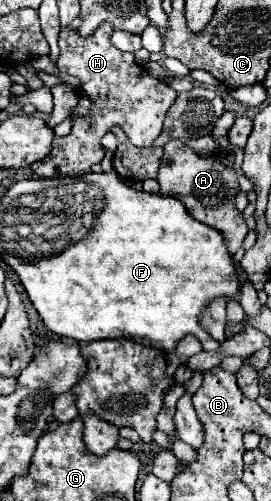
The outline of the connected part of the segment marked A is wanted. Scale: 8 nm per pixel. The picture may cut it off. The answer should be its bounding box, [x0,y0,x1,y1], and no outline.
[157,139,249,253]

